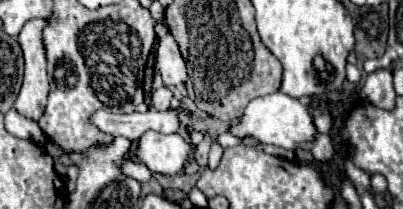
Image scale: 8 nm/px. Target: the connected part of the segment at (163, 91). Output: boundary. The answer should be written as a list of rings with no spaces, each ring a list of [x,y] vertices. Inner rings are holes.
[[[163,86],[163,88],[159,88],[159,90],[153,92],[151,104],[153,104],[153,108],[157,108],[157,110],[169,110],[171,98],[173,98],[173,94]]]

